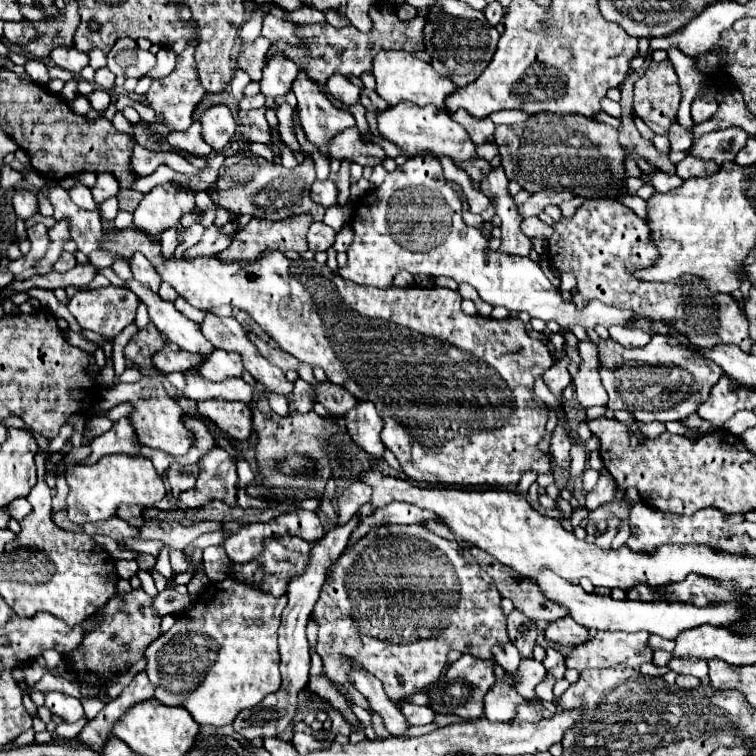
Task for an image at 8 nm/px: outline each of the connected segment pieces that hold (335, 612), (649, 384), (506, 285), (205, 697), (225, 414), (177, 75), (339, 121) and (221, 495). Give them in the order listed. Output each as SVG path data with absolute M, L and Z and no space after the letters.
M385 525L371 529L351 549L347 549L323 585L323 593L313 609L313 619L319 625L315 653L323 659L325 675L341 685L347 703L355 704L373 713L371 705L350 683L347 672L351 661L365 665L375 675L391 701L401 705L407 697L437 683L447 663L447 651L457 649L481 659L493 659L491 649L509 641L505 629L505 615L501 609L501 593L477 561L457 541L433 535L421 525Z
M653 335L649 345L639 349L627 349L617 345L613 339L599 341L599 355L601 381L609 393L607 407L625 409L641 423L667 423L689 417L707 399L709 389L723 373L713 361L695 351L689 351L677 339L665 335Z
M409 157L401 167L397 167L393 173L389 173L377 189L369 191L363 195L361 201L357 201L353 219L351 219L355 239L351 247L347 249L349 263L347 267L339 269L339 275L357 283L357 285L367 285L367 287L389 287L393 283L393 277L399 271L409 271L411 275L445 275L455 279L457 283L469 283L473 289L477 289L479 297L487 301L489 305L503 305L511 313L527 311L531 317L559 323L563 329L581 325L585 329L593 329L597 325L611 327L611 325L621 325L629 323L631 313L619 311L611 305L603 305L601 301L591 301L583 311L577 311L573 303L563 301L559 291L551 285L551 281L545 277L543 269L539 263L531 261L529 257L521 255L509 255L501 251L491 251L489 241L473 227L467 227L463 221L463 205L459 193L453 189L453 183L445 179L443 167L437 159L433 157Z
M237 581L211 583L207 591L193 603L193 609L177 615L175 625L159 635L145 651L145 673L155 685L155 699L167 707L183 707L199 725L223 727L233 723L239 711L251 709L263 701L265 695L275 693L281 685L279 673L279 649L277 649L277 629L281 625L281 613L287 605L287 595L273 597L261 589Z
M199 401L197 413L213 421L225 435L235 441L245 441L251 435L251 409L243 403L229 403L229 401Z
M191 41L191 45L187 45L187 49L177 57L177 67L171 71L171 75L163 77L163 79L155 79L151 83L151 89L145 95L145 101L149 107L155 109L155 113L163 119L163 123L173 129L173 131L183 131L187 129L193 119L191 113L195 109L195 105L203 99L205 89L199 85L199 81L195 81L195 63L193 63L193 49L195 49L195 41Z
M299 69L297 79L293 81L293 93L299 101L299 121L309 143L329 159L327 147L331 137L355 127L355 117L347 109L337 109L303 69Z
M221 447L211 449L199 461L199 479L193 489L181 493L181 503L189 509L203 507L211 501L237 505L237 471L231 455Z

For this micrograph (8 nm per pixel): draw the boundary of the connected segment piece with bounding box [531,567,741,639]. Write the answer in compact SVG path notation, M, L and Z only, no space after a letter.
M543 567L535 577L531 577L531 581L539 587L539 591L549 601L565 607L569 611L567 615L587 629L619 631L621 627L631 627L625 631L633 633L633 631L641 631L641 627L643 627L643 631L647 631L647 633L661 635L665 639L675 639L681 631L687 631L687 629L699 627L699 625L727 627L727 625L741 619L741 611L739 611L741 605L737 601L717 601L717 603L707 605L707 607L695 607L695 605L687 605L687 603L669 603L669 601L627 601L627 599L617 601L611 597L585 593L581 589L581 585L575 585L571 581L561 579L559 575L551 573L551 569L547 569L547 567Z

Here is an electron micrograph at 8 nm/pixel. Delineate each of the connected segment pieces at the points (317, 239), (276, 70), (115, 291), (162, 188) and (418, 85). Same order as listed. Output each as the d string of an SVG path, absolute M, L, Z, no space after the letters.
M313 223L307 241L311 251L327 251L335 243L335 231L325 223Z
M273 53L267 59L267 65L263 69L261 79L261 93L267 97L279 97L285 95L291 89L291 81L295 79L297 65L287 59L283 53Z
M109 285L109 287L99 287L93 291L77 291L73 295L73 299L69 301L67 309L77 319L81 329L99 333L101 337L115 339L135 319L137 305L139 305L139 299L135 297L135 293L131 293L129 289L123 289L123 287Z
M163 183L151 189L133 211L135 229L143 231L151 239L159 239L167 227L179 227L185 213L195 209L195 193L189 189L177 189L173 183Z
M379 51L373 57L373 75L377 79L377 95L383 97L389 105L397 105L399 101L411 101L415 105L435 105L439 109L445 107L445 99L455 91L455 85L447 81L447 77L439 77L429 63L413 57L405 51Z

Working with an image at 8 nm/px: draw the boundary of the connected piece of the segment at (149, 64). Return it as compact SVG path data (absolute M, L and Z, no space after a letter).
M119 39L107 53L107 69L123 77L143 77L155 67L155 55L137 47L133 39Z

